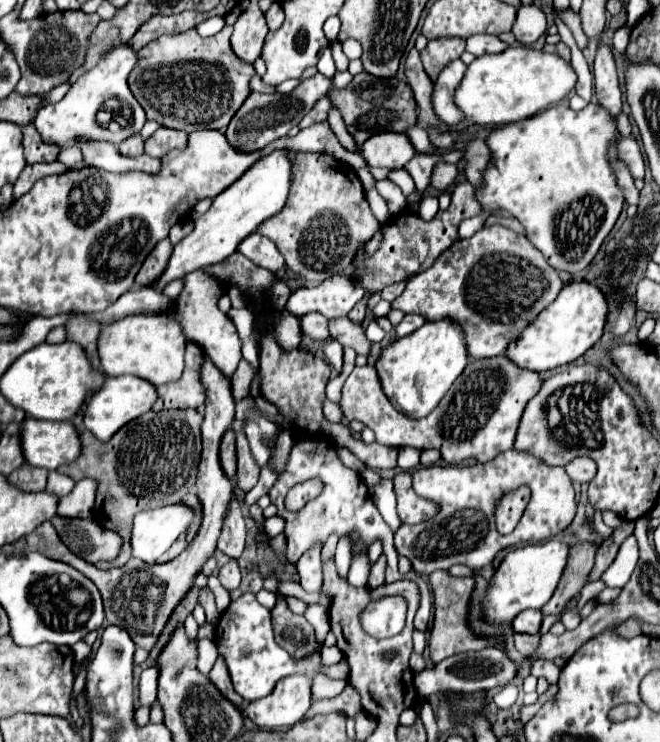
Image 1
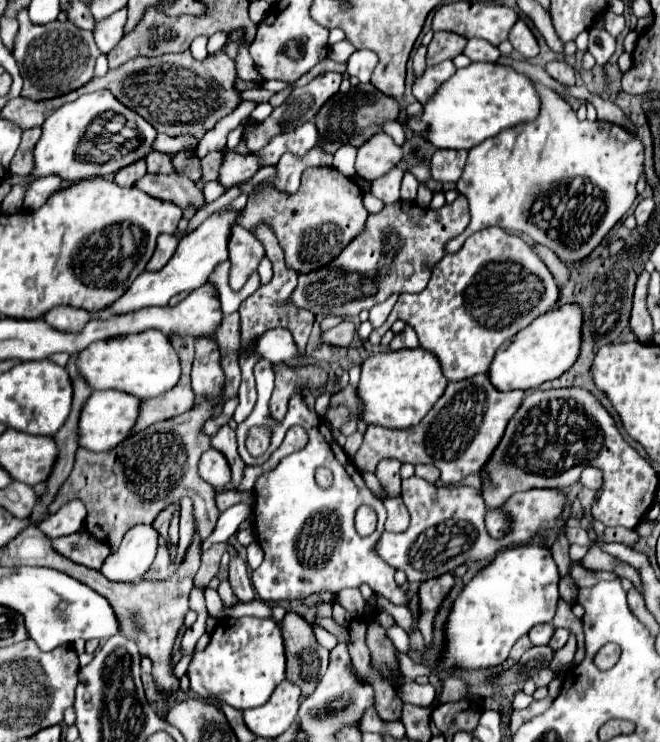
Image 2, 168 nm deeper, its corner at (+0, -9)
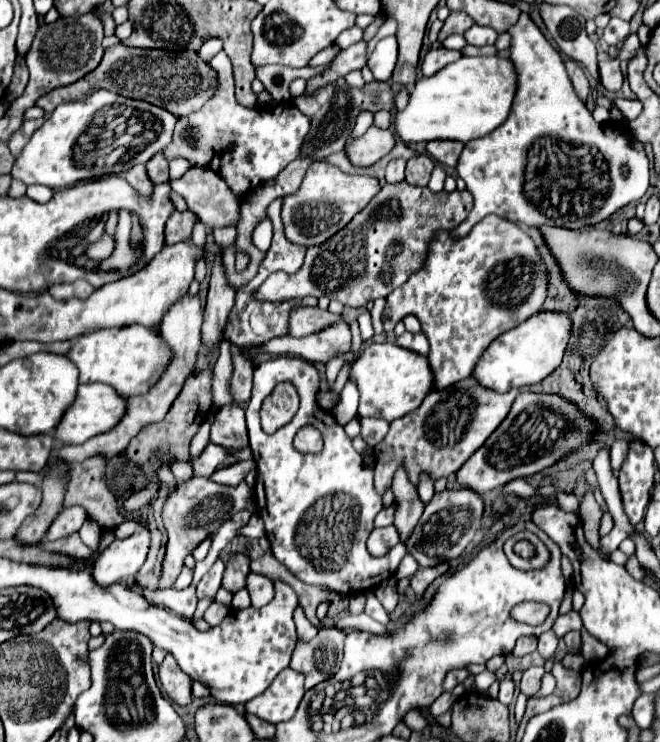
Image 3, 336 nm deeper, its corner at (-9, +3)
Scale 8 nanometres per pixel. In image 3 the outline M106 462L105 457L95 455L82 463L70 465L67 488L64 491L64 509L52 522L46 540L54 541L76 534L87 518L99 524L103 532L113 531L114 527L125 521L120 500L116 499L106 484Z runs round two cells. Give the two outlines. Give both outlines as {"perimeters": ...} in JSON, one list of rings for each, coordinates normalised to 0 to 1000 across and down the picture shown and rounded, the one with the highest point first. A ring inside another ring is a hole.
{"perimeters":[[[[144,613],[124,624],[106,627],[102,658],[97,662],[97,685],[117,681],[121,685],[127,685],[132,698],[150,706],[156,717],[171,716],[173,710],[191,699],[189,691],[183,686],[182,674],[176,673],[176,668],[167,663],[161,652],[161,623],[162,619],[159,616]]],[[[120,681],[97,685],[79,704],[70,720],[70,728],[82,729],[115,720],[120,717],[120,712],[126,709],[129,701],[132,701],[132,691]]]]}

